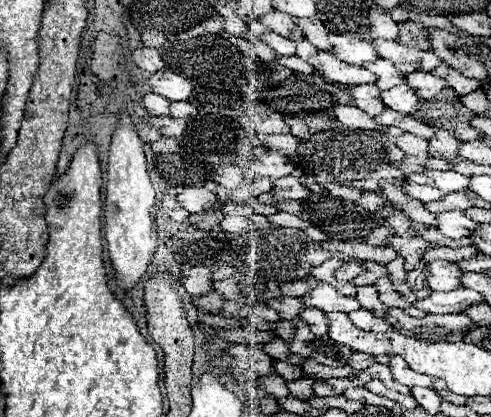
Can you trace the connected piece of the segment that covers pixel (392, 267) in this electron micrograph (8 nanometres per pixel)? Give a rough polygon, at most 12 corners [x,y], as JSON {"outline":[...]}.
{"outline":[[402,257],[386,265],[392,283],[406,279]]}

